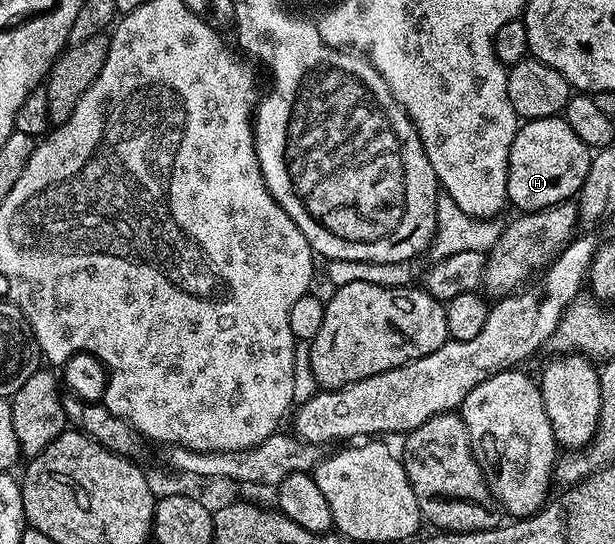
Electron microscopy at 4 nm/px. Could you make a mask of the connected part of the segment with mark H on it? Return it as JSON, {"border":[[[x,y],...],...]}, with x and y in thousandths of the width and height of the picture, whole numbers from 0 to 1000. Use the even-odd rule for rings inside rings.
{"border":[[[888,215],[850,222],[837,244],[828,278],[828,307],[824,309],[824,366],[833,379],[839,377],[850,392],[872,392],[876,384],[891,384],[901,377],[914,377],[940,357],[951,336],[961,305],[963,276],[954,272],[945,256],[938,256],[932,233],[914,215]]]}

